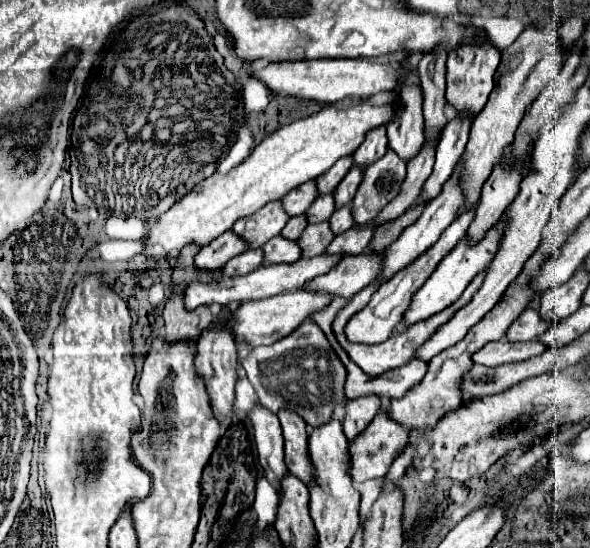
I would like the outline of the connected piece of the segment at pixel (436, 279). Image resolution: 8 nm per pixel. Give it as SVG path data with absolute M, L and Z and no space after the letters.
M503 221L499 225L495 225L487 235L483 245L467 245L465 239L461 239L461 243L453 249L453 253L449 253L445 257L445 261L441 261L441 265L437 265L435 273L425 281L425 285L413 295L413 301L409 303L409 307L403 313L401 319L401 327L409 327L417 321L429 319L431 315L443 311L445 307L449 307L453 301L459 299L459 295L465 291L465 287L469 285L469 281L473 279L473 275L477 275L479 271L485 271L485 265L489 265L489 257L493 257L493 253L497 251L497 241L501 239L501 229L503 229Z

